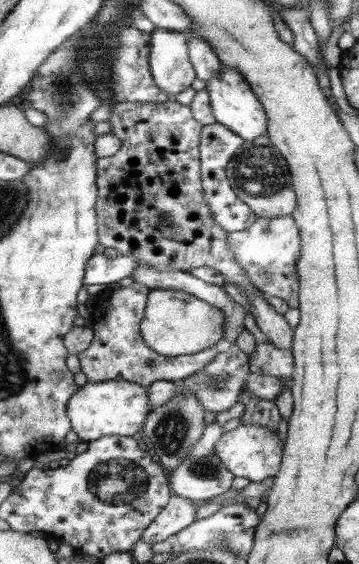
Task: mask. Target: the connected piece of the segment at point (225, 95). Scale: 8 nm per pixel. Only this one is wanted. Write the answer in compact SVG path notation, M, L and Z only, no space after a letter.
M221 65L221 74L211 81L207 81L206 88L209 92L211 111L217 123L229 128L244 141L252 142L253 139L266 135L268 132L266 111L254 91L250 89L250 85L235 68Z

